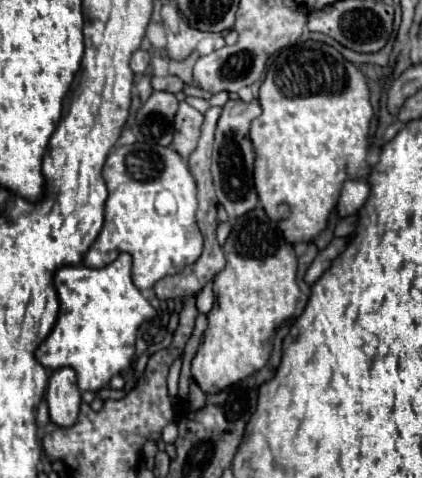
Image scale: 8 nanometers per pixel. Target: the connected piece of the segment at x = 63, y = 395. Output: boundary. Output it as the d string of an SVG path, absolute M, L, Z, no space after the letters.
M71 367L57 369L47 387L47 405L49 417L59 427L71 427L77 421L81 391L77 387L77 377Z

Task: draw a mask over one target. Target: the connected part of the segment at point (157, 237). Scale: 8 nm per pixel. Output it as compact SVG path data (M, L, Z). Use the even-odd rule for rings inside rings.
M143 143L115 147L105 161L103 179L109 191L105 201L105 223L85 255L83 263L87 267L109 265L121 251L131 253L133 281L139 291L145 291L159 279L179 273L199 259L203 237L195 221L197 183L175 149ZM161 191L171 191L175 195L177 211L173 215L159 215L155 211L155 197Z

